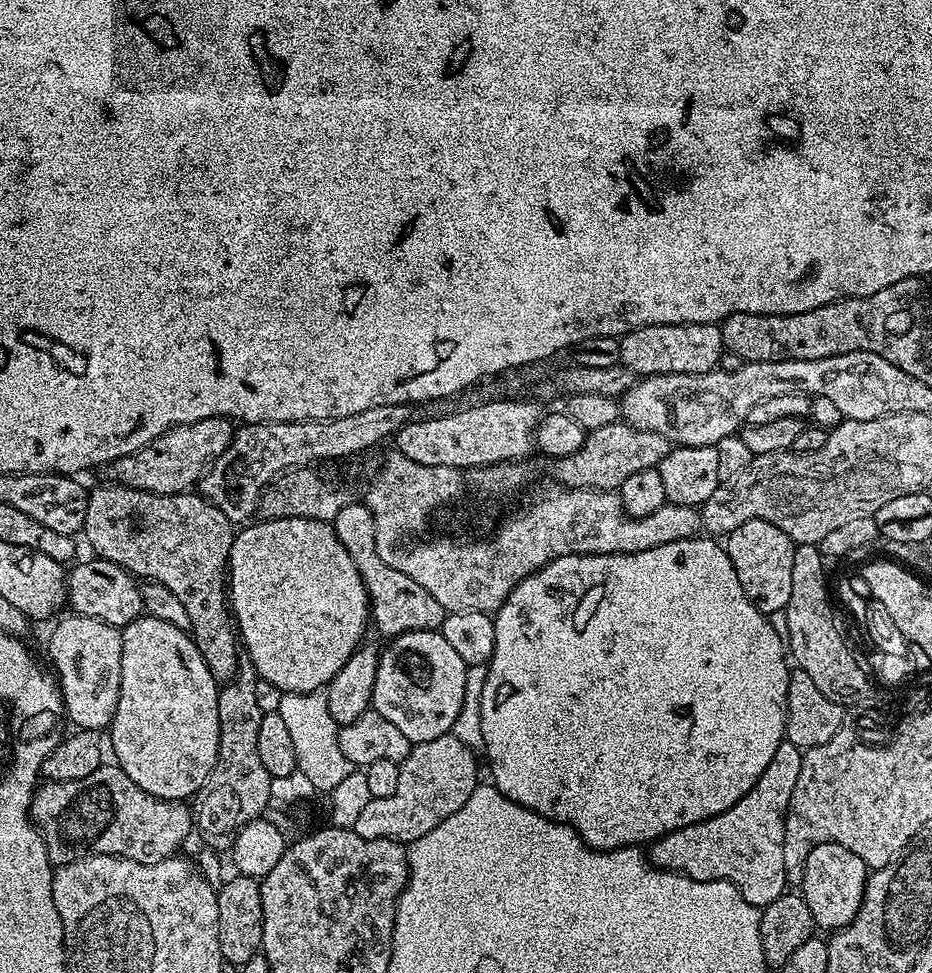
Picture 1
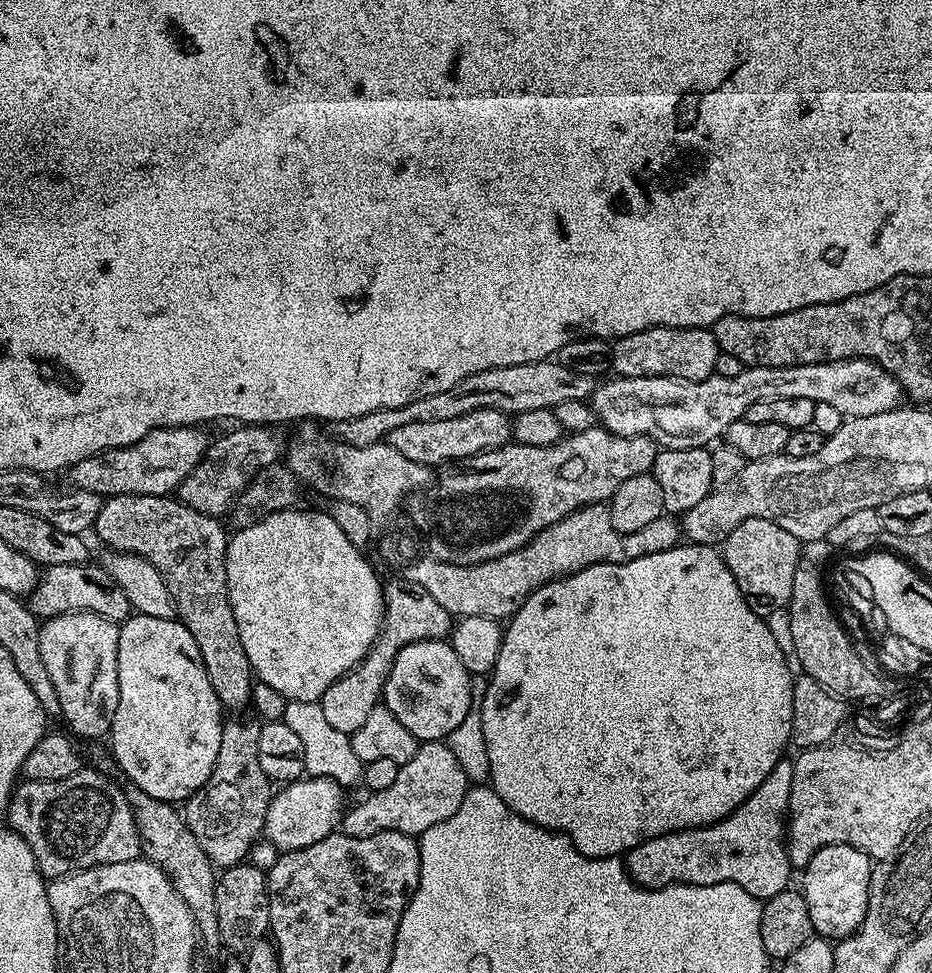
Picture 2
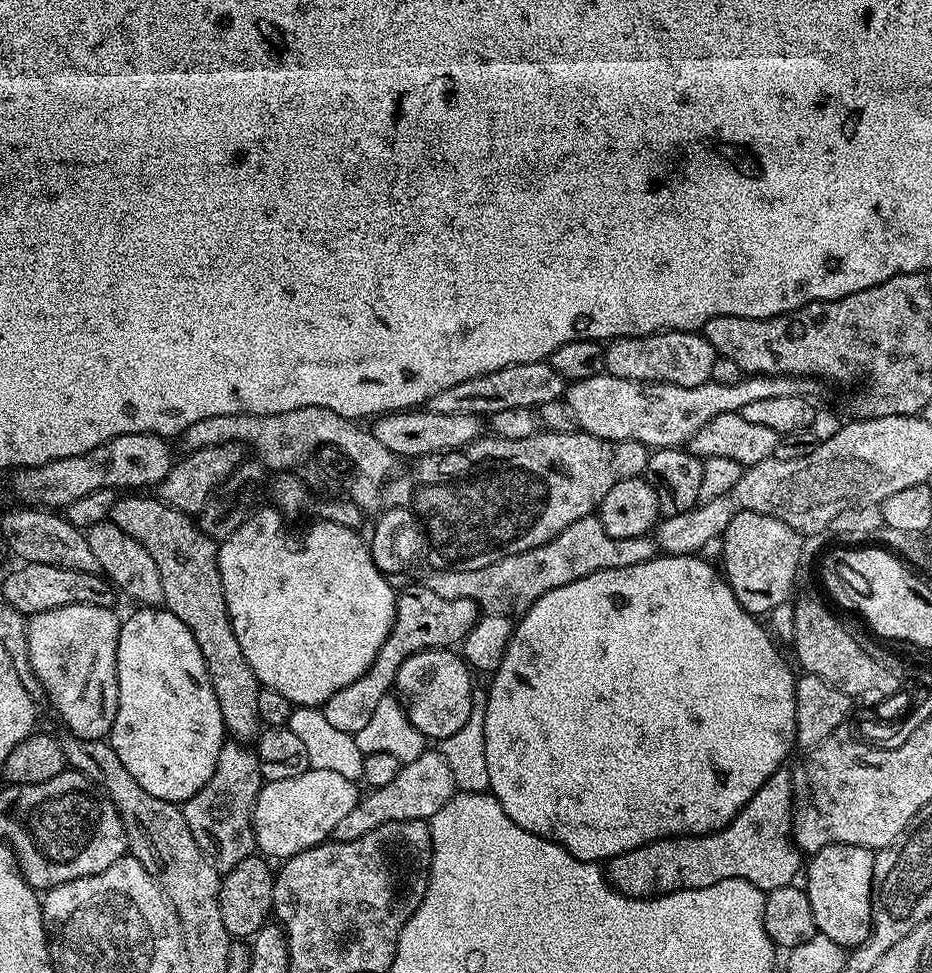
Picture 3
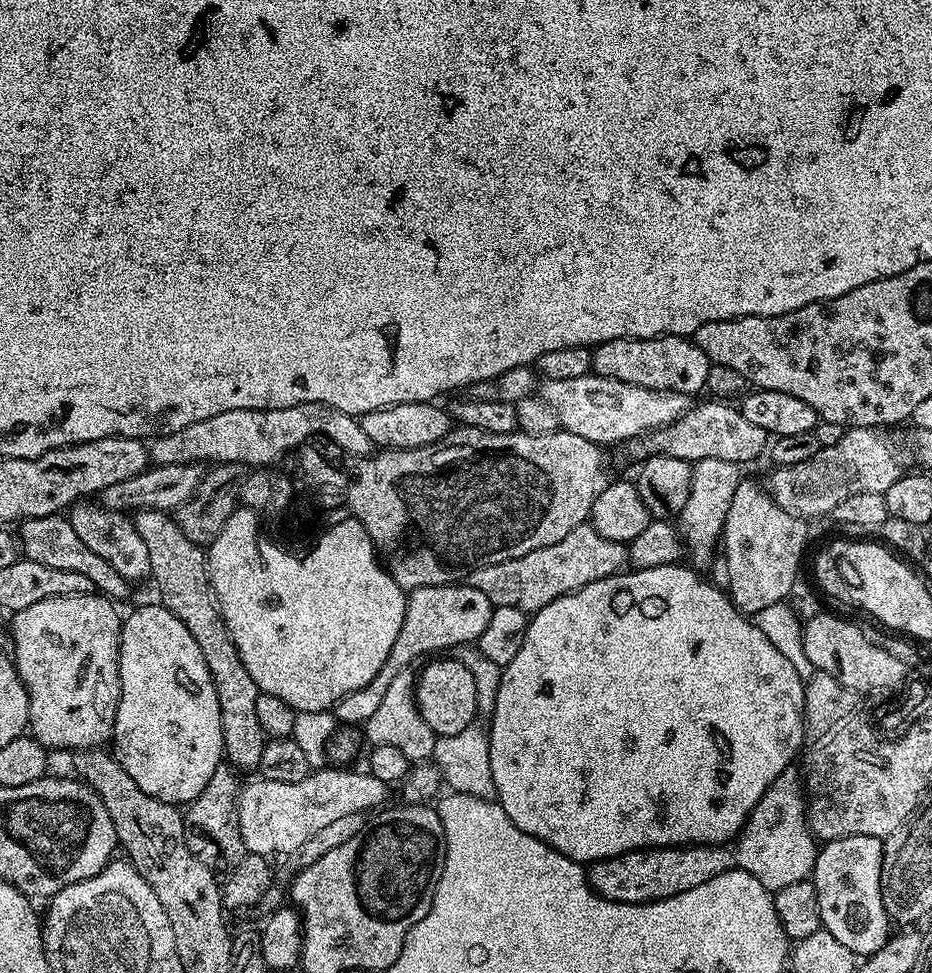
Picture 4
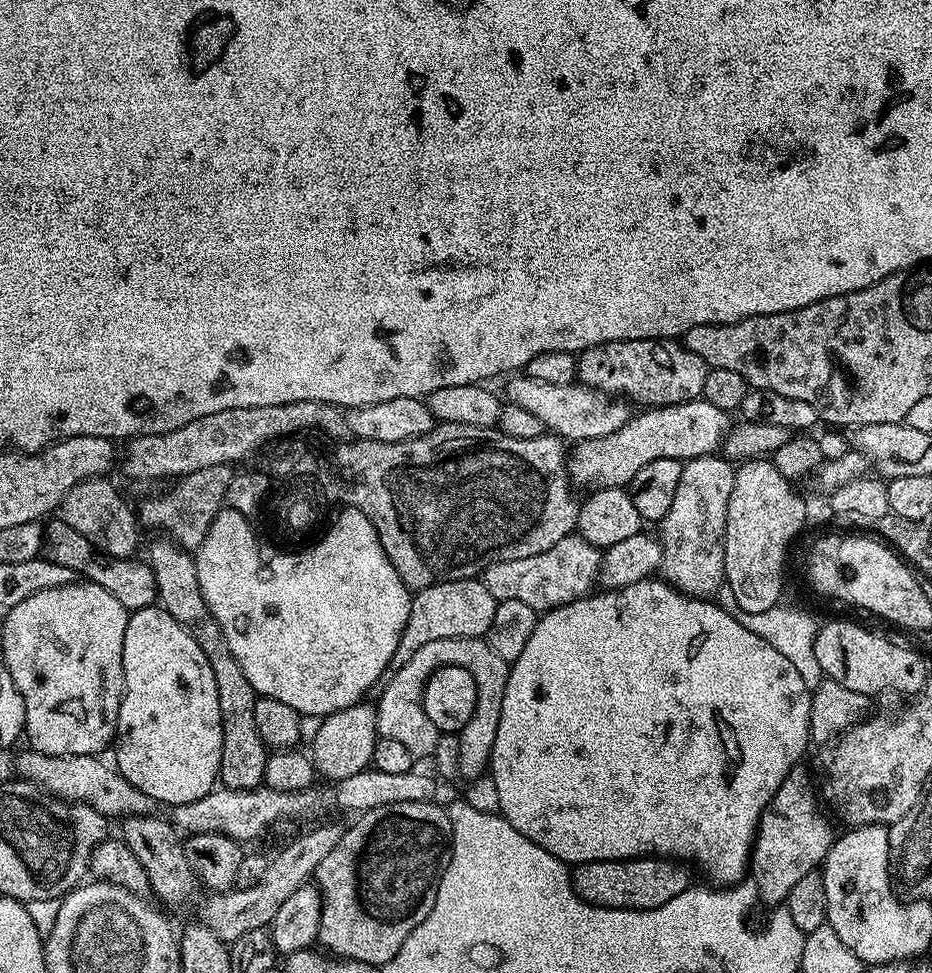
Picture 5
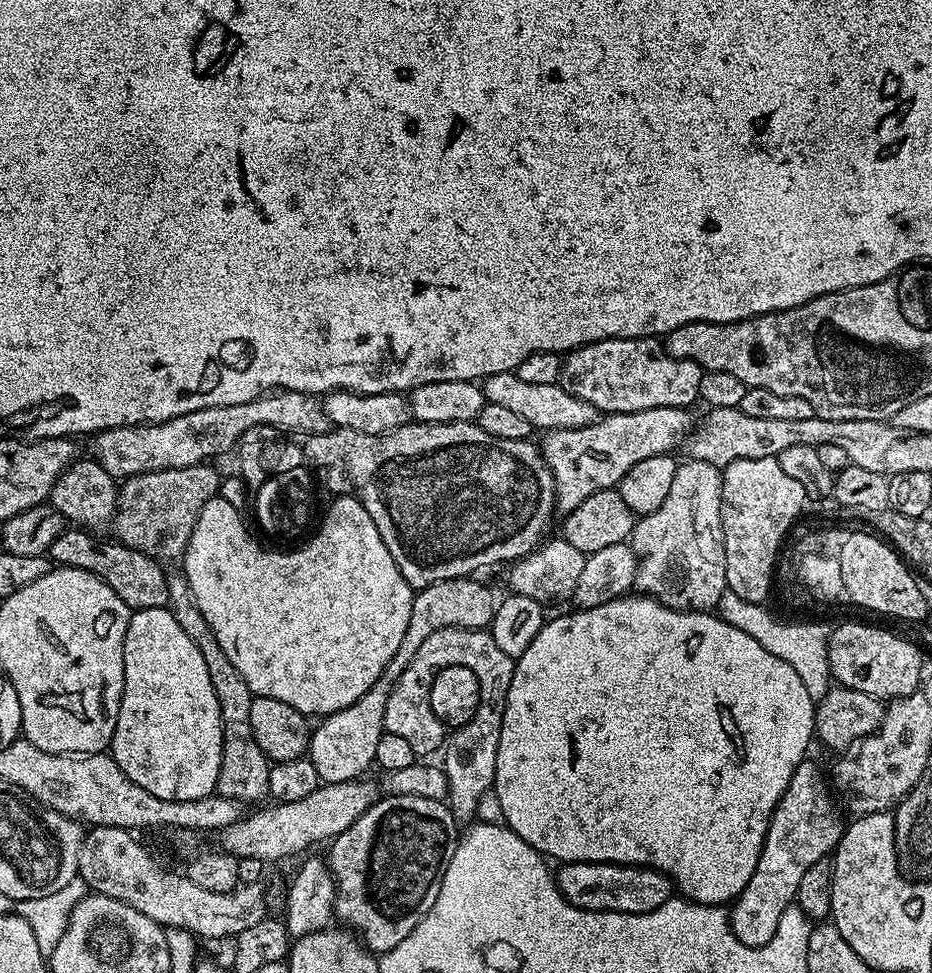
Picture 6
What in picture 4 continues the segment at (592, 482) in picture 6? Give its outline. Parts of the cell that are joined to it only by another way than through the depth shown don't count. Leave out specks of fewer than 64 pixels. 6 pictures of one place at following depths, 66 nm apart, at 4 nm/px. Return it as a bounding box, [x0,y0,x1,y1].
[631,398,770,466]

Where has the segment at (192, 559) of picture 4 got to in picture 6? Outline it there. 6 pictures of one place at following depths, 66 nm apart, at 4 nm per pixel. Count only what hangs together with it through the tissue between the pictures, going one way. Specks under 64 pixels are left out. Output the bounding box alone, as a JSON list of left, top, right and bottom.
[168,574,270,806]

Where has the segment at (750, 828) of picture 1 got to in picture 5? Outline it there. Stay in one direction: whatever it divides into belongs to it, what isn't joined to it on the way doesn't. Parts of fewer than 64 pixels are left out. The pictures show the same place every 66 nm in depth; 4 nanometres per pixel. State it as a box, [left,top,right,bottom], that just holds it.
[571,766,834,910]

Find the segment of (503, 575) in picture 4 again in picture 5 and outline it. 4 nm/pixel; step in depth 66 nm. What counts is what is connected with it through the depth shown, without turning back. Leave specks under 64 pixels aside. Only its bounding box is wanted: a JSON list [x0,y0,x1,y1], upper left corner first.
[482,534,601,614]

